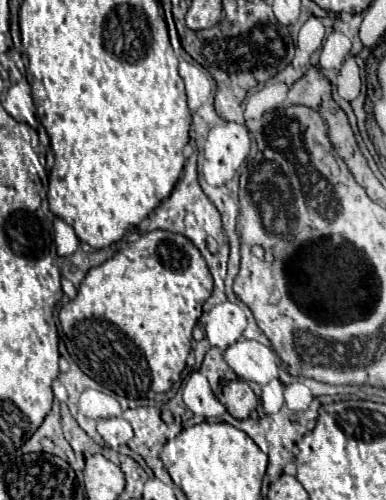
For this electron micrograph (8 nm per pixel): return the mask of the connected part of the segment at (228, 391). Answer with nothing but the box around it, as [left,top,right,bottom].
[220,379,258,419]

